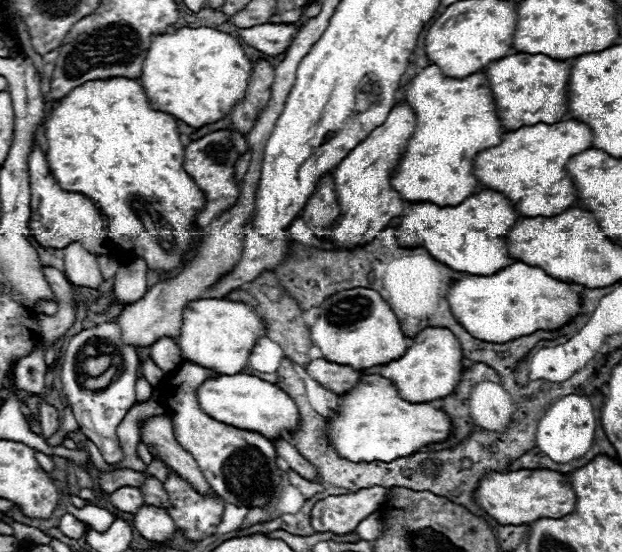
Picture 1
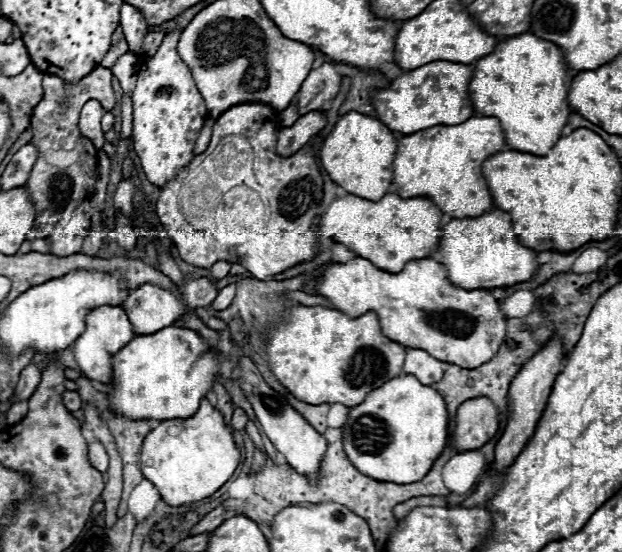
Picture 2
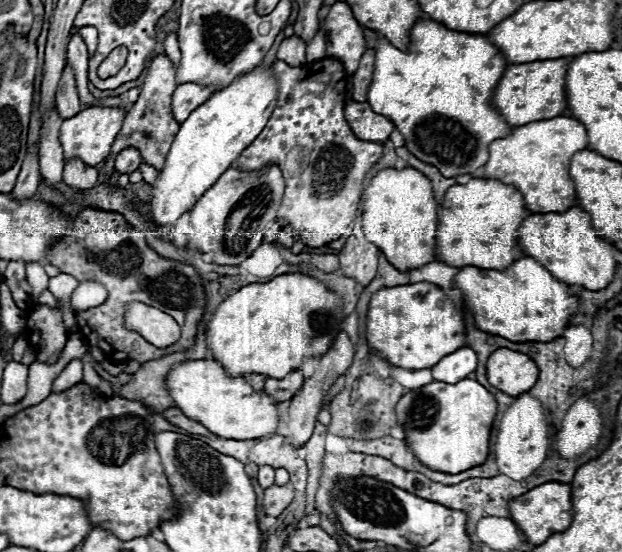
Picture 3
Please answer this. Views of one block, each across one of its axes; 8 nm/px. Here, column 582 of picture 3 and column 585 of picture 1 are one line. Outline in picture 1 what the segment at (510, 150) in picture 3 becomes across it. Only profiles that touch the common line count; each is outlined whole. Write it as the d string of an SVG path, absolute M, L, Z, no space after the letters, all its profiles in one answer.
M574 120L554 124L538 122L512 130L498 146L478 152L474 158L474 176L482 186L504 194L522 216L556 216L576 202L576 190L564 170L566 162L588 148L592 148L588 126Z

